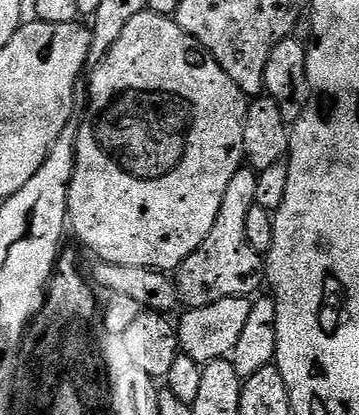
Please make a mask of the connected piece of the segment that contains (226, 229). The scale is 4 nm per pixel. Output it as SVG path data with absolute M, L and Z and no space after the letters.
M242 167L225 182L223 203L217 205L215 227L209 229L207 239L187 260L180 262L175 273L177 296L182 306L190 309L206 307L221 299L252 298L263 285L263 257L247 243L247 211L255 204L257 173Z

